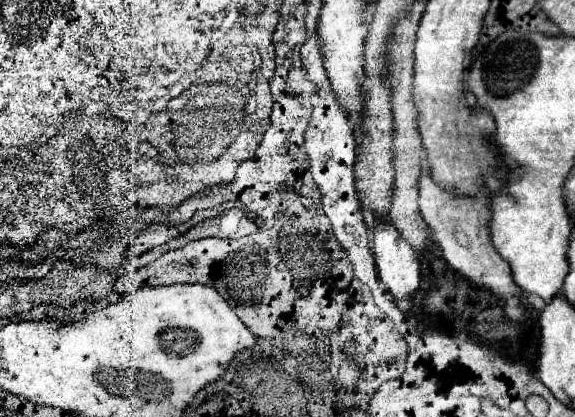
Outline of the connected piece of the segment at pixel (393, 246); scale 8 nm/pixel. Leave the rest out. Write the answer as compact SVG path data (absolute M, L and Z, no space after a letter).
M375 222L373 236L379 280L389 288L393 302L401 304L415 294L421 284L417 254L387 222Z

